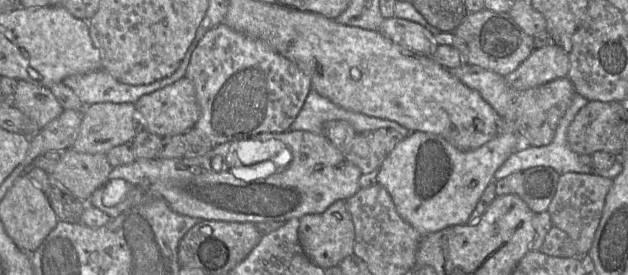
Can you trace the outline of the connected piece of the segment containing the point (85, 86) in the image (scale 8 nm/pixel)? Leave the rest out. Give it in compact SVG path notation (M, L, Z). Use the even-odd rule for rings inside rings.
M185 54L180 66L172 75L146 85L121 83L103 69L70 75L62 83L69 87L86 106L105 102L135 104L141 96L162 89L184 77L191 55Z

